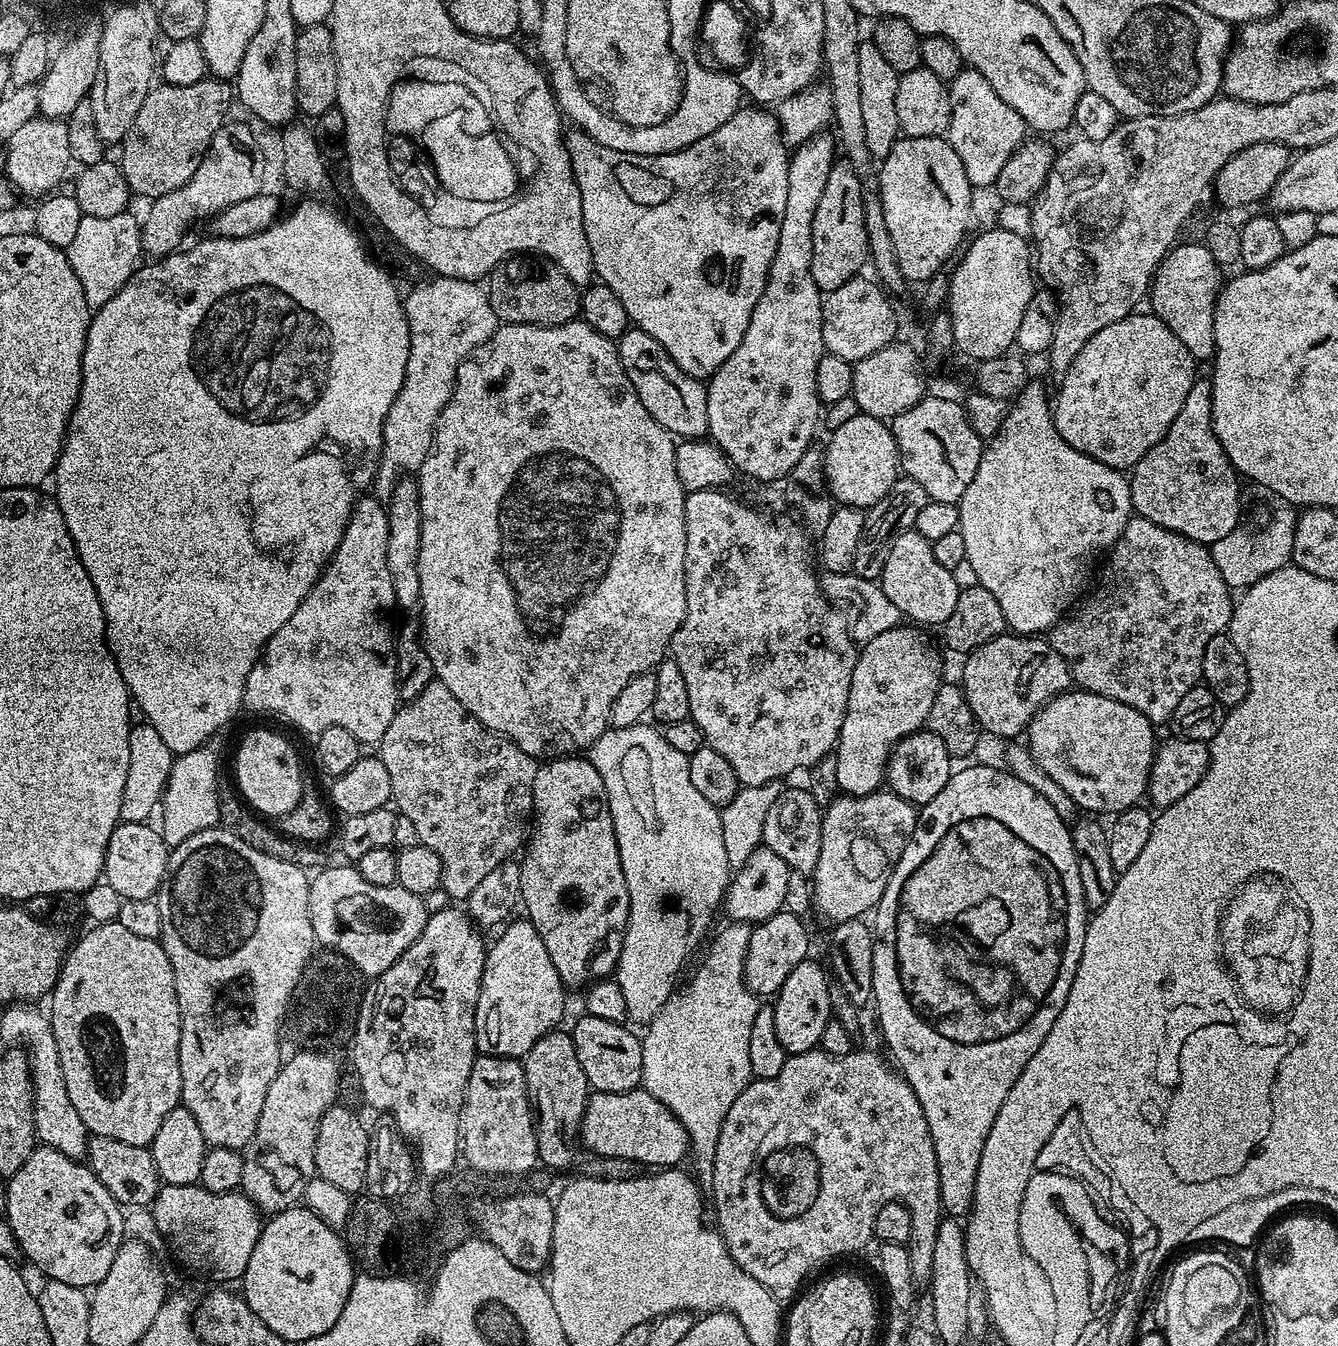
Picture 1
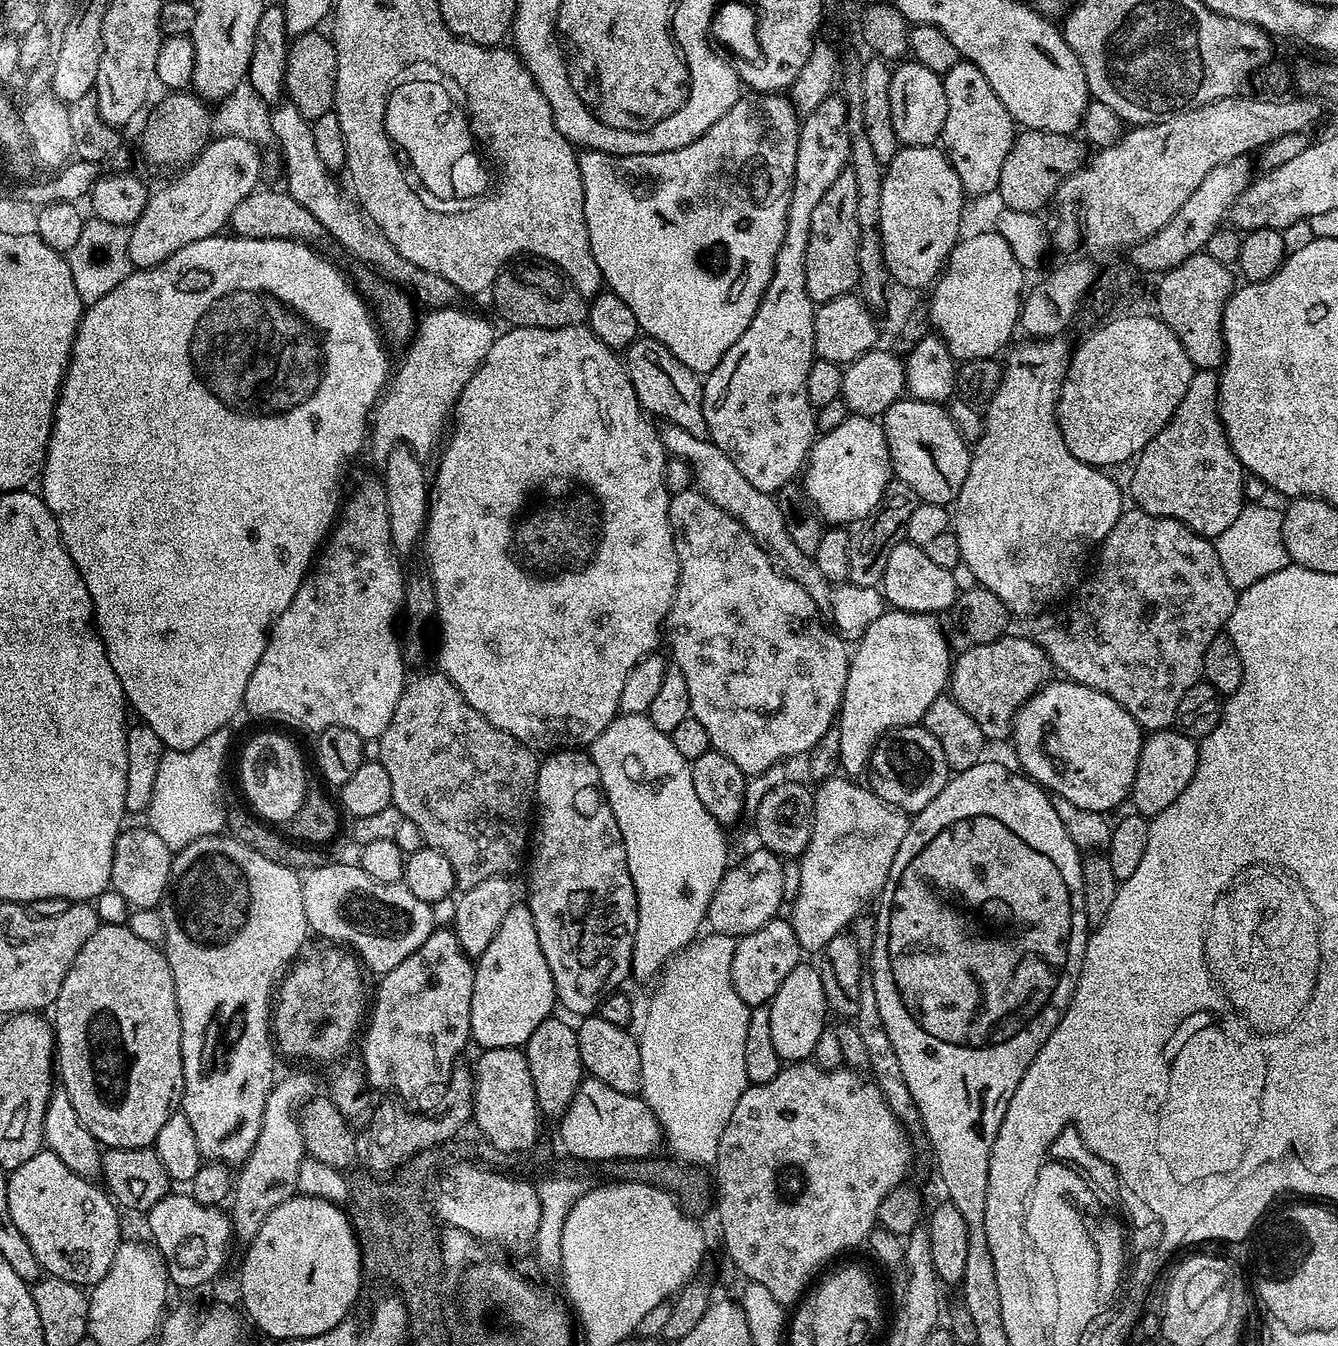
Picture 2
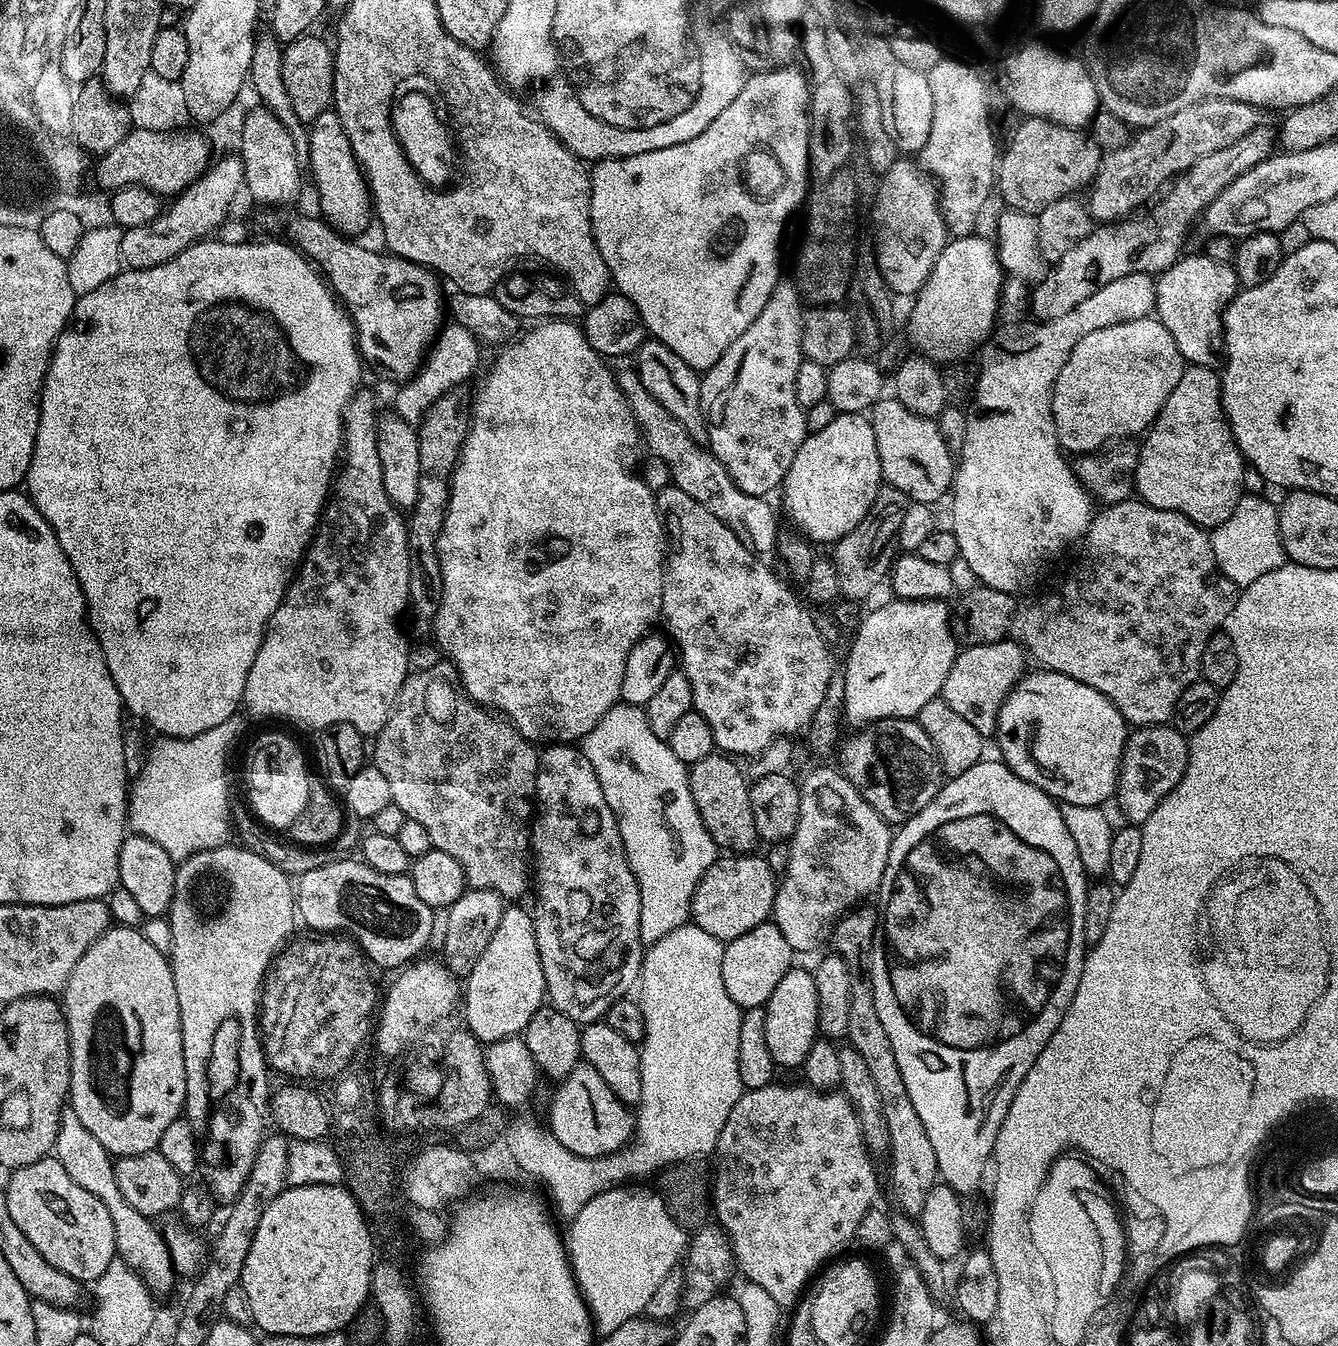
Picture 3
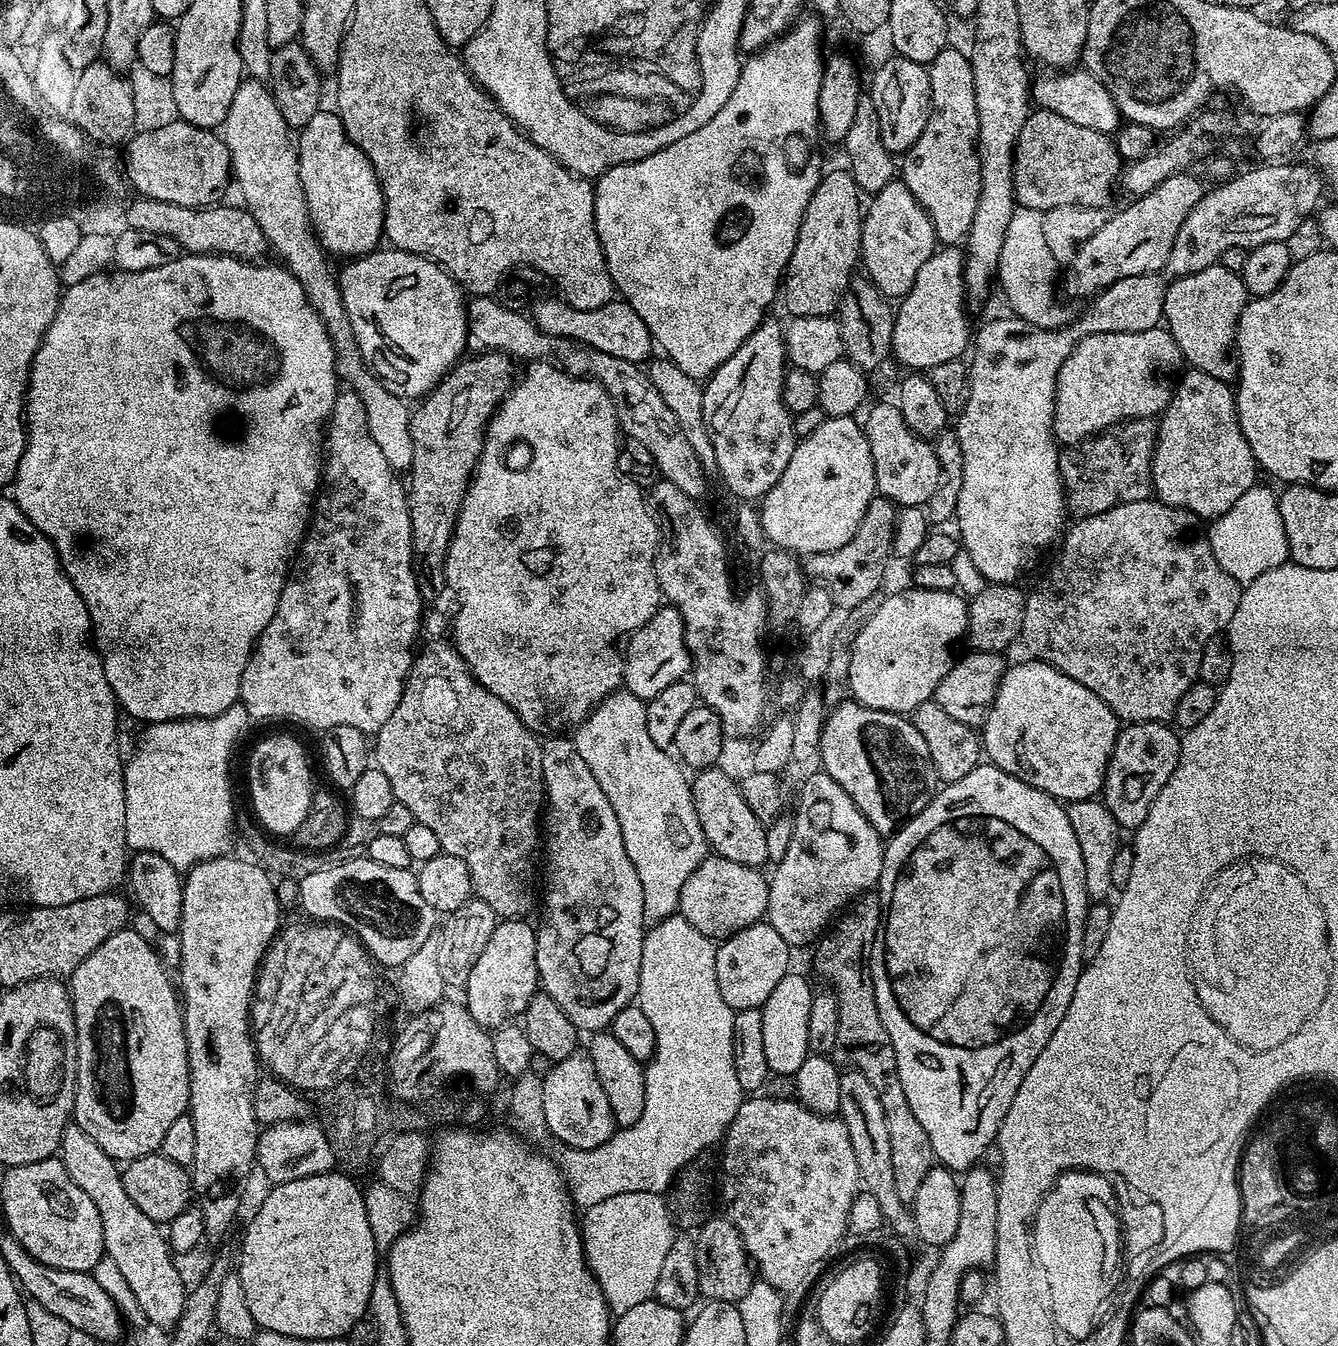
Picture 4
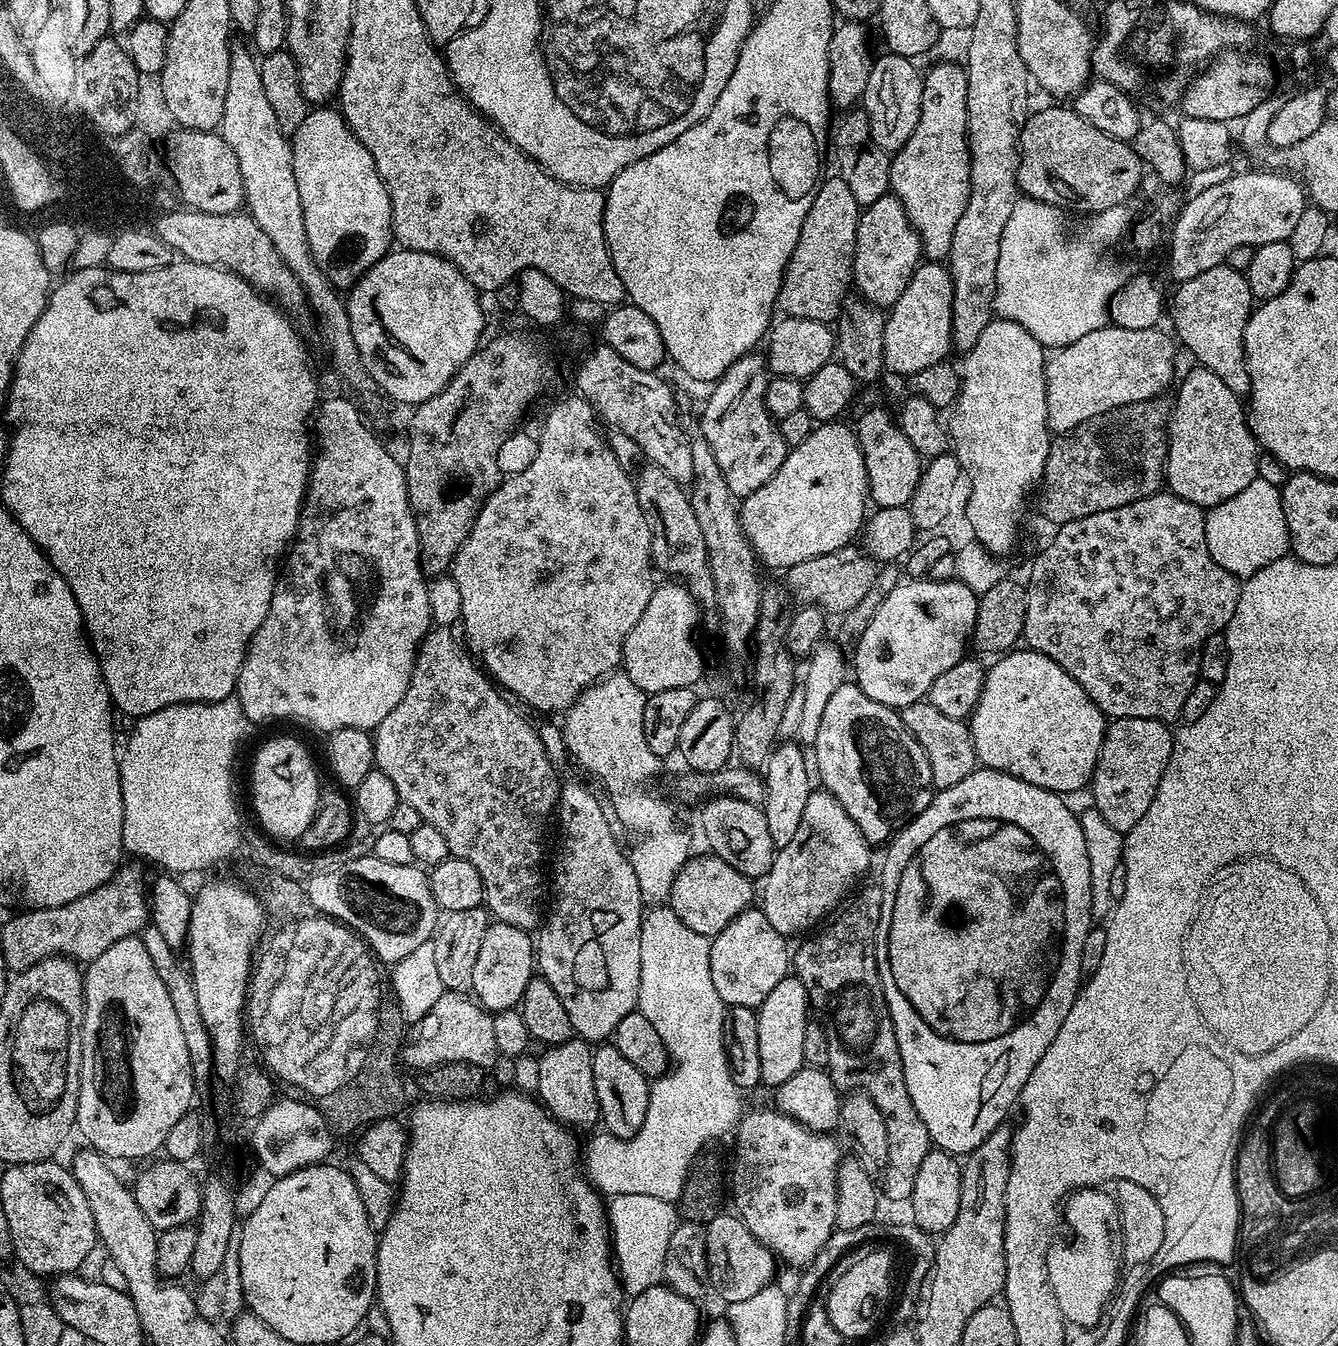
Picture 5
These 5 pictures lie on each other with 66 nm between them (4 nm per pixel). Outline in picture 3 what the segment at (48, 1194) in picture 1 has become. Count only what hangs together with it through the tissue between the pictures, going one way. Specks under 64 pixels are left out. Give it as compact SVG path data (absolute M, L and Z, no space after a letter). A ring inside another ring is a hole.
M45 1158L38 1162L30 1162L30 1166L22 1166L11 1173L6 1185L6 1206L10 1210L10 1218L18 1225L18 1230L30 1238L30 1246L50 1262L62 1274L70 1274L70 1278L81 1282L94 1282L105 1273L110 1262L117 1257L116 1239L114 1238L114 1222L110 1222L110 1210L90 1194L90 1190L82 1190L66 1170L62 1170L62 1162L55 1158Z

